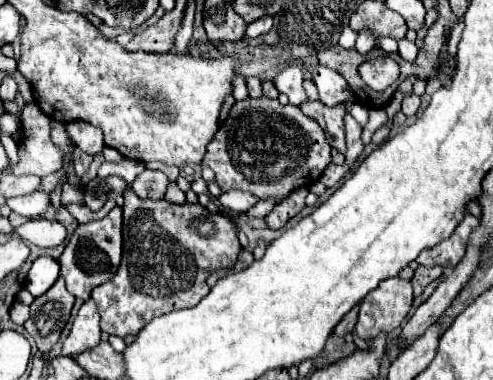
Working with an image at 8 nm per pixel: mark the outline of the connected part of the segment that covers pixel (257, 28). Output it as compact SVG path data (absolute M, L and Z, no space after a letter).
M272 16L260 18L260 20L252 22L252 24L246 28L246 38L256 38L256 36L262 36L262 34L266 34L270 28L272 28Z

